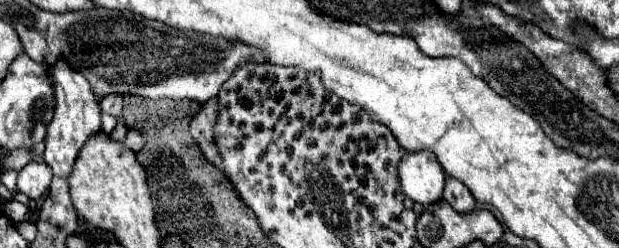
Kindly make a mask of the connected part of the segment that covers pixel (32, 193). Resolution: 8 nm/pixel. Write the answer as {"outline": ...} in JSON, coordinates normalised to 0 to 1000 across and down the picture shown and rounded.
{"outline":[[[48,649],[29,698],[29,770],[48,802],[61,802],[78,770],[81,722],[84,722],[84,690],[71,649],[65,657]]]}

